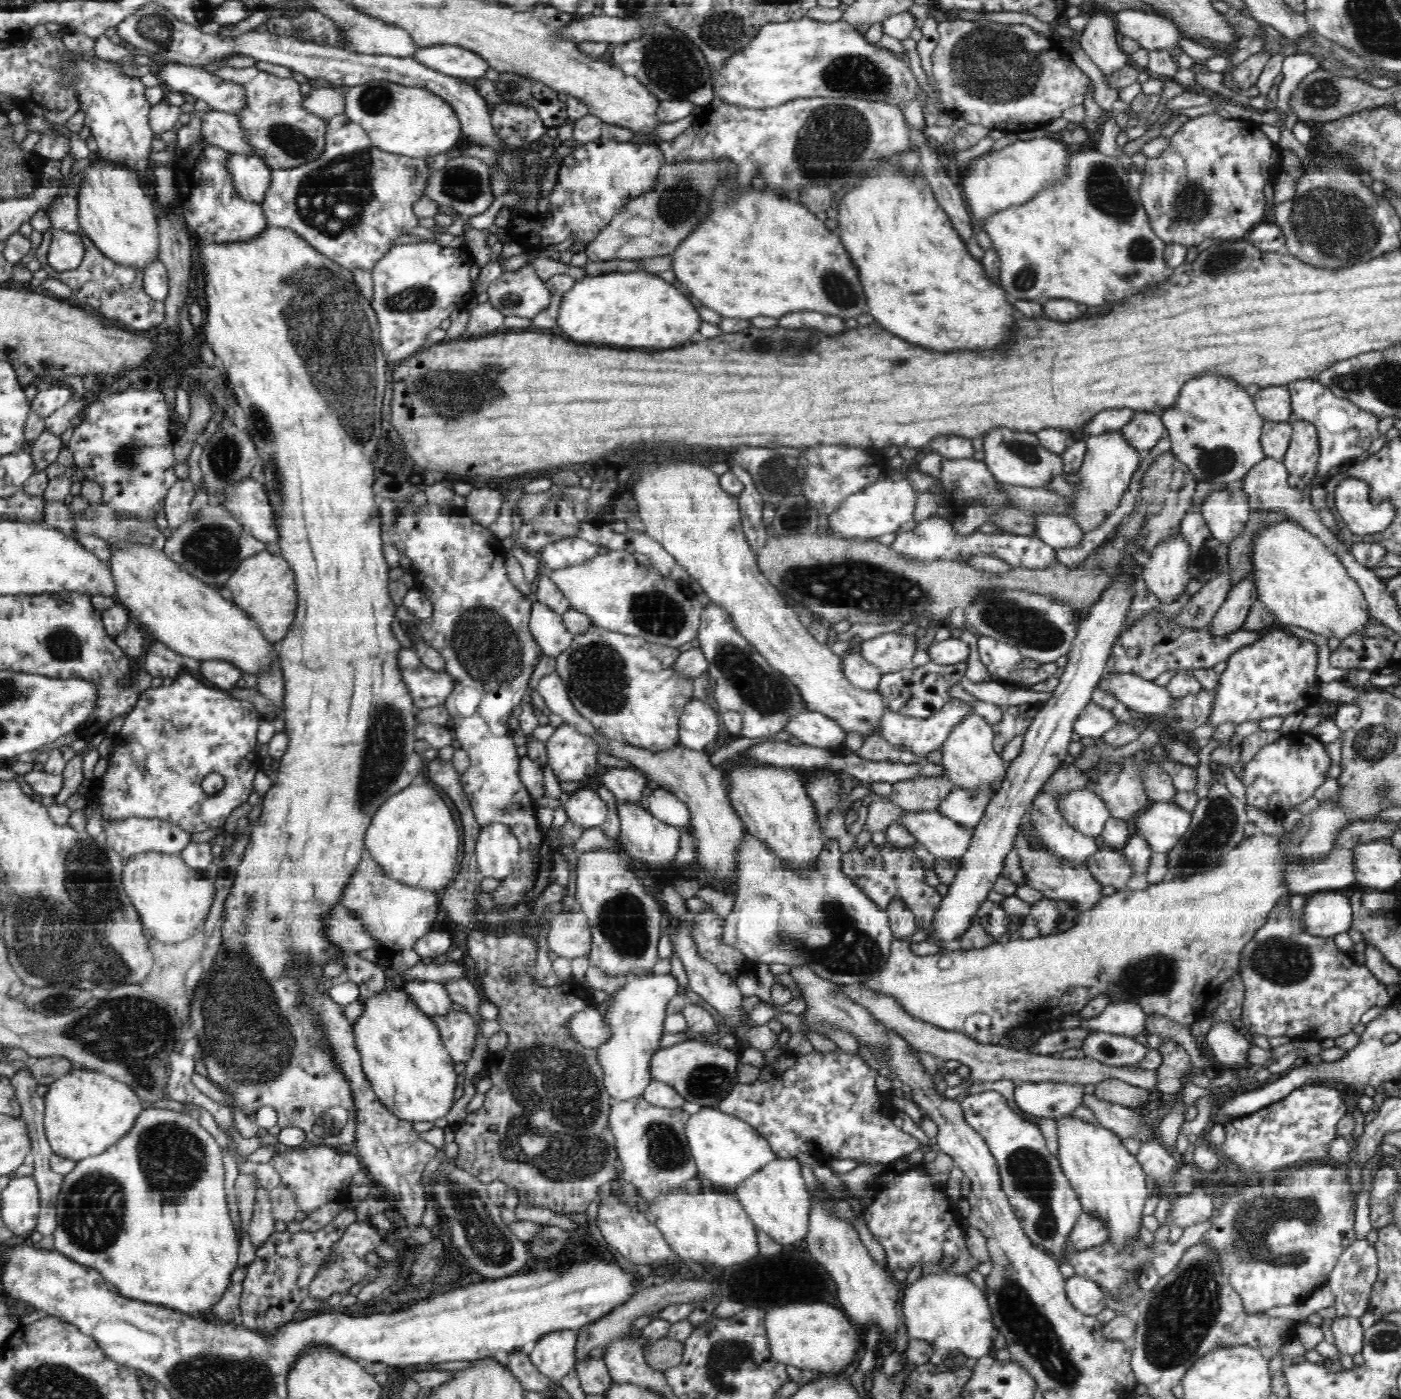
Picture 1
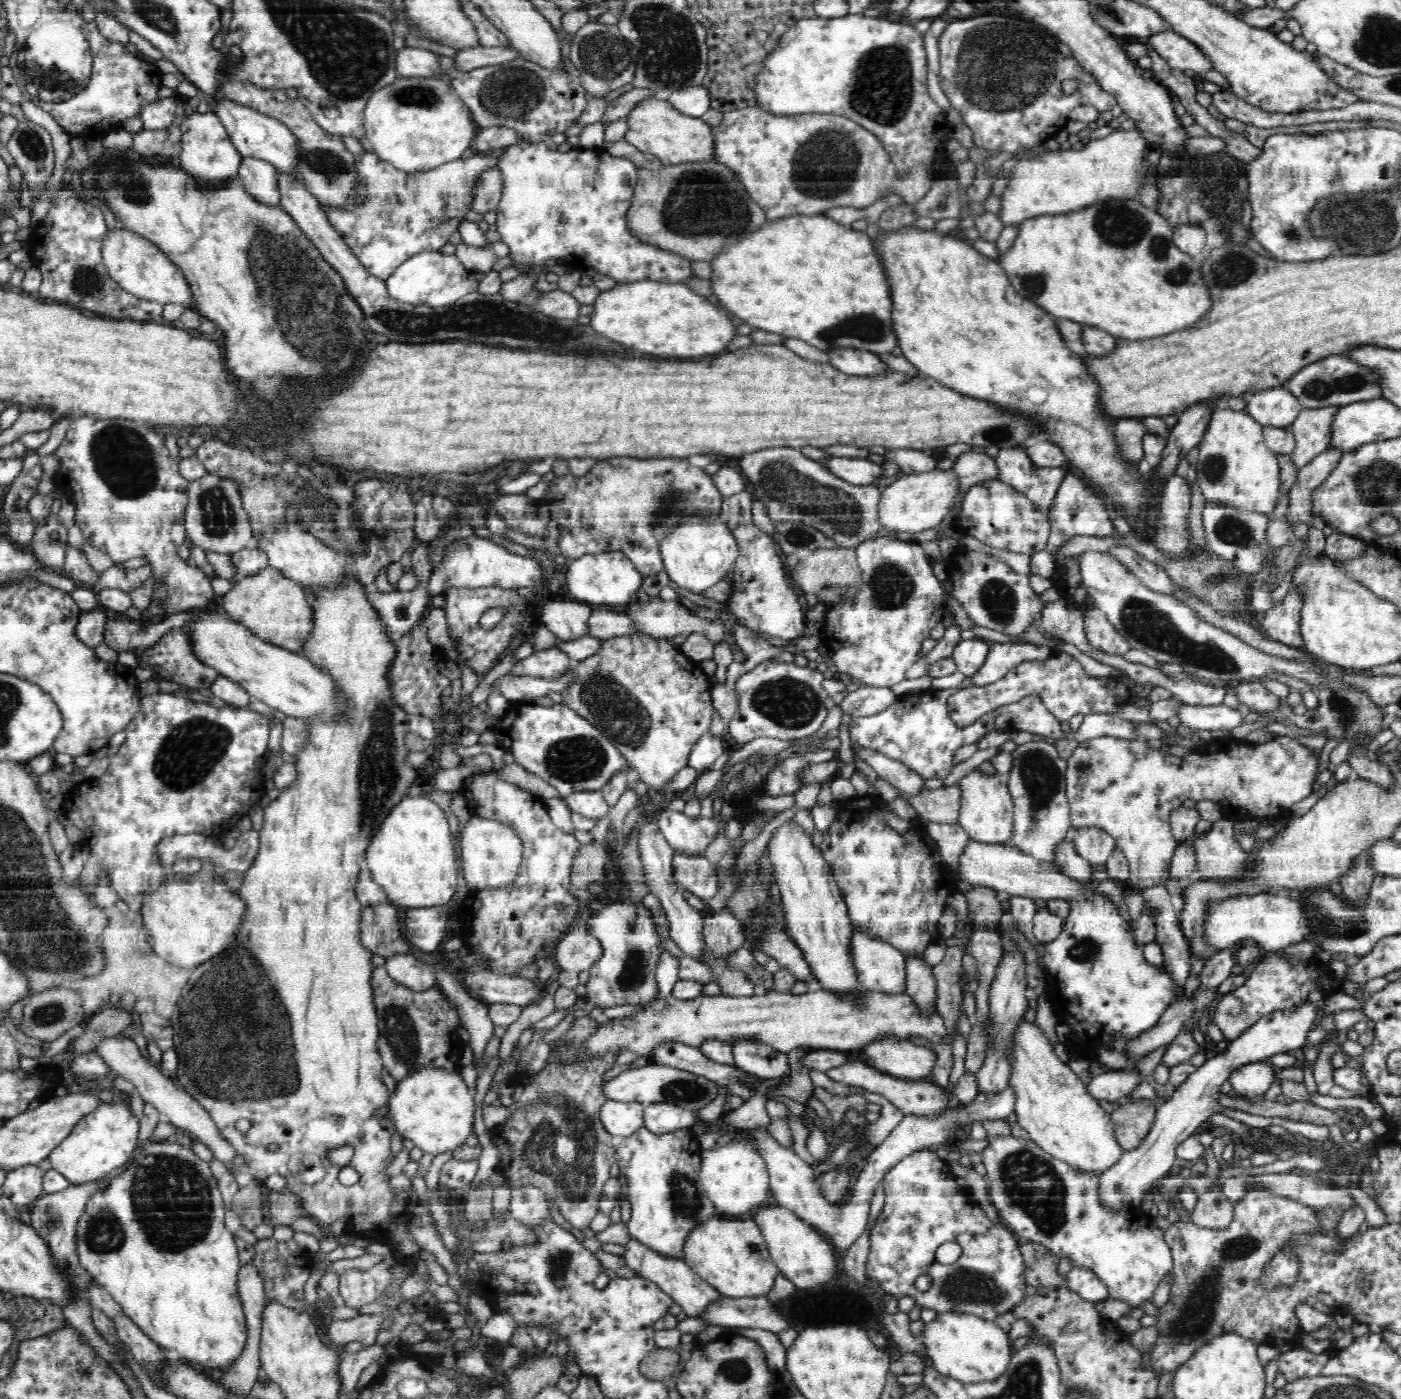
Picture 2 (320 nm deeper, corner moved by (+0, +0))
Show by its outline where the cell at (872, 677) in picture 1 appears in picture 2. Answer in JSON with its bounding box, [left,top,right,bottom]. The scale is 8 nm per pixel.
[839,684,897,717]

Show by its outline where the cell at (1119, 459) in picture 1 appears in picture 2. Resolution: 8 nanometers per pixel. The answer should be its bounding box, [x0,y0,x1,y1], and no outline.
[1113,417,1147,464]

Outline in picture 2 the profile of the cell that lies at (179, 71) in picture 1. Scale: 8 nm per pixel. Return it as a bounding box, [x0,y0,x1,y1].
[211,94,299,177]

